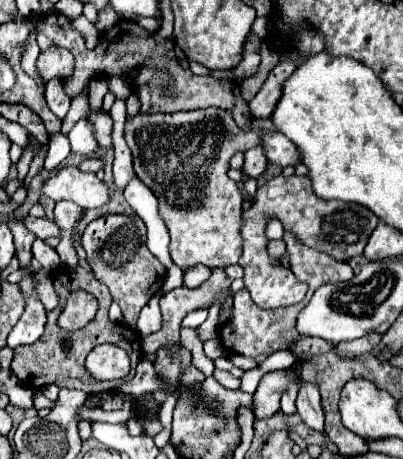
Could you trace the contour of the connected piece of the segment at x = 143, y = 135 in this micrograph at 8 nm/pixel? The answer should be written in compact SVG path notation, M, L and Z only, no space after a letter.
M207 107L207 109L197 109L197 111L181 111L181 113L155 113L155 115L137 115L135 119L127 121L125 125L125 139L127 145L133 153L133 165L135 165L135 175L153 191L153 195L159 201L159 215L163 217L169 233L171 233L171 257L175 261L175 265L179 265L181 269L203 263L207 267L227 267L227 265L235 265L239 261L241 255L241 247L243 247L243 239L241 239L241 227L243 227L243 195L239 191L239 183L231 181L227 171L229 171L229 159L239 153L239 151L247 151L249 147L257 147L259 145L259 129L267 129L267 131L275 131L271 119L253 119L253 127L249 133L243 133L241 129L237 129L233 117L217 107Z

